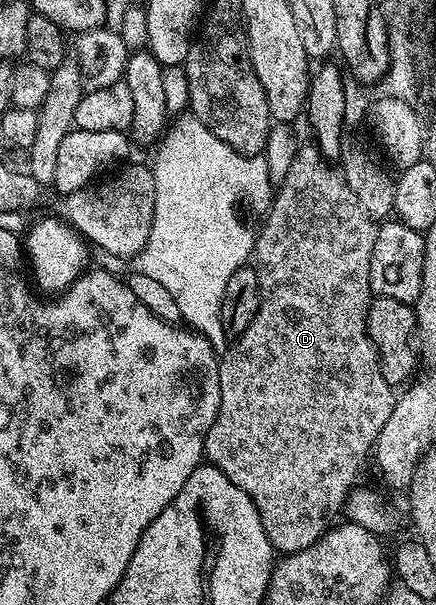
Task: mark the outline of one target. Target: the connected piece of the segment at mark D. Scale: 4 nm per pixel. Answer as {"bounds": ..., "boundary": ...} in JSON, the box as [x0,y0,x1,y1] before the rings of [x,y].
{"bounds":[204,143,396,554],"boundary":[[[299,143],[296,158],[292,158],[292,166],[288,169],[288,174],[284,174],[282,183],[277,185],[268,207],[270,213],[267,214],[262,229],[257,229],[252,253],[252,267],[258,272],[260,306],[256,318],[248,322],[248,330],[244,330],[244,334],[237,336],[226,351],[221,353],[218,362],[220,410],[206,435],[204,456],[225,476],[232,478],[232,482],[236,482],[236,486],[240,486],[240,490],[244,490],[248,498],[252,498],[252,502],[258,507],[260,522],[268,534],[271,546],[279,553],[289,554],[314,544],[326,533],[328,522],[335,519],[333,516],[343,511],[346,496],[351,488],[359,483],[358,475],[361,474],[366,460],[368,464],[368,457],[378,440],[380,430],[384,430],[384,422],[388,422],[388,414],[392,414],[396,392],[390,381],[386,379],[386,373],[382,370],[382,359],[378,357],[378,352],[374,349],[366,329],[366,315],[372,299],[370,263],[372,246],[376,246],[378,224],[366,213],[364,206],[360,204],[360,198],[350,189],[341,167],[327,160],[317,144]]]}

